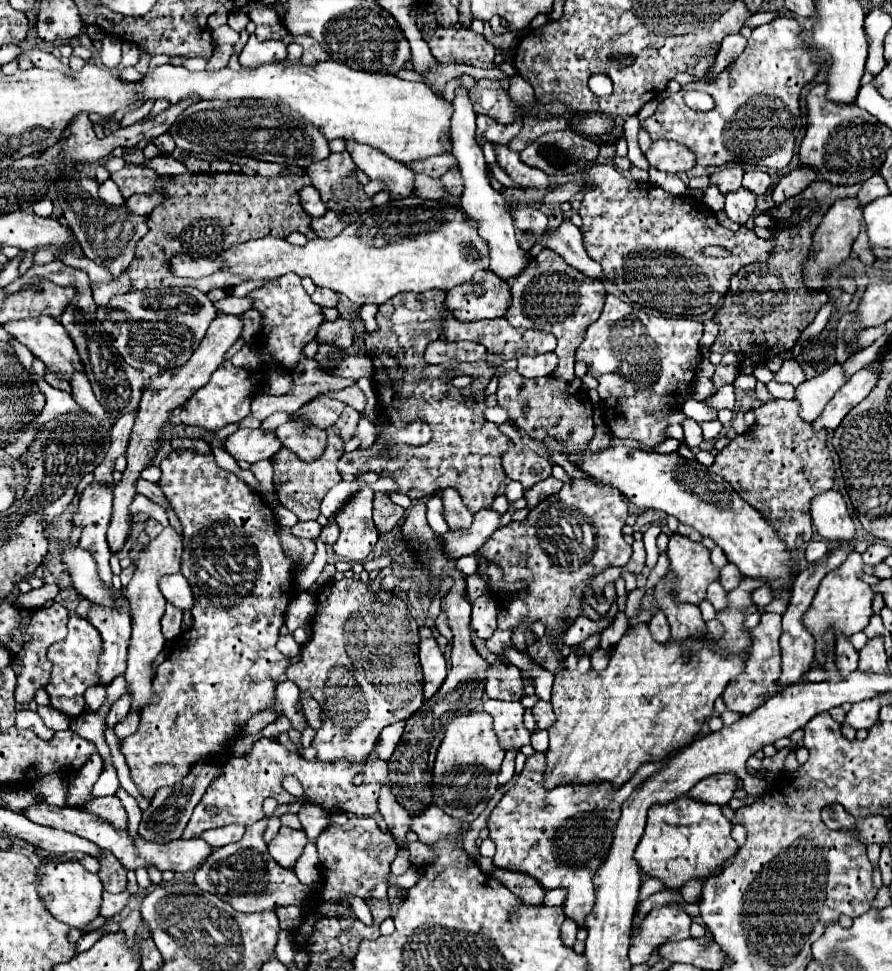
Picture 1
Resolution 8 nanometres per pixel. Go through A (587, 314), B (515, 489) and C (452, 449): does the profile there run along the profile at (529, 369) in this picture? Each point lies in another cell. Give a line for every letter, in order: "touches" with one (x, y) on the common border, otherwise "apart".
A: touches (557, 362)
B: apart
C: touches (535, 355)

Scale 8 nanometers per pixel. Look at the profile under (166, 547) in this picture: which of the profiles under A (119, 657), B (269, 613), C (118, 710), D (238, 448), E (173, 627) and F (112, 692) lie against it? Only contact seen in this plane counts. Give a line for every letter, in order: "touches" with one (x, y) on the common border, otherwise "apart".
A: touches (128, 641)
B: touches (153, 691)
C: touches (128, 702)
D: apart
E: touches (160, 624)
F: touches (125, 685)

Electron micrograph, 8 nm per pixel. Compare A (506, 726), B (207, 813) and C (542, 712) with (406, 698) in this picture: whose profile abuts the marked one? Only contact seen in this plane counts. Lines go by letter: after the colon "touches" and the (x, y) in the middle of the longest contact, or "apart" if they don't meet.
A: apart
B: touches (345, 759)
C: apart

